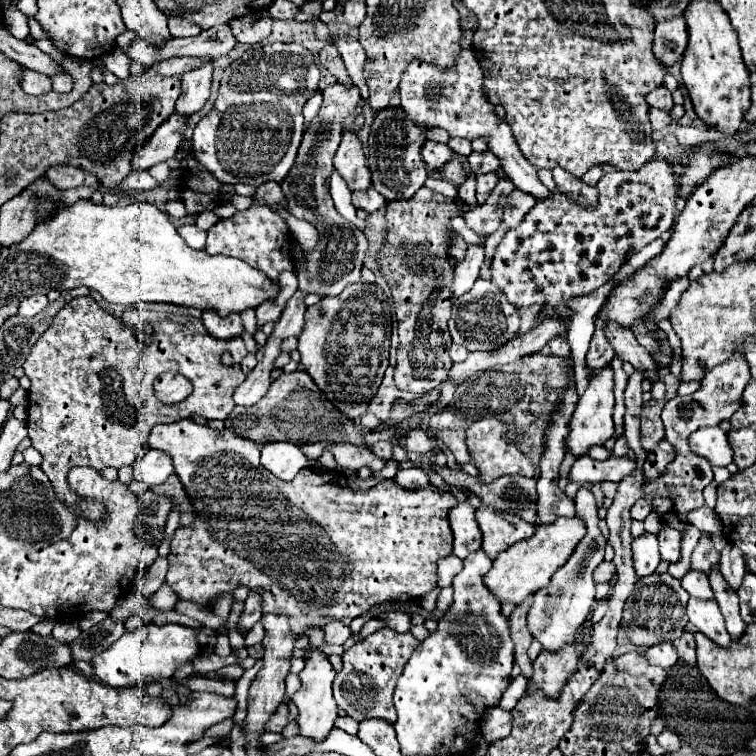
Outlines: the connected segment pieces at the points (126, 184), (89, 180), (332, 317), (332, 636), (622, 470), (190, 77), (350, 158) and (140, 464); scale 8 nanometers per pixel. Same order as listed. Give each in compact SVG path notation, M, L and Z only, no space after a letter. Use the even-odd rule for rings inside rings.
M133 171L123 183L119 189L125 191L125 189L139 189L139 191L147 191L147 189L155 189L157 187L157 181L147 173L147 171Z
M55 165L47 171L47 179L57 187L57 189L75 189L75 187L97 187L97 177L91 173L69 167L69 165Z
M359 281L349 285L337 297L323 297L317 305L307 307L305 313L305 329L299 335L299 353L301 365L311 375L311 379L319 385L325 397L349 419L361 417L367 409L367 403L377 393L383 373L389 365L389 343L391 343L391 317L393 317L393 299L391 291L385 285Z
M333 619L333 621L329 621L329 623L323 627L323 631L325 631L325 639L327 639L327 643L343 645L343 643L351 637L351 629L349 629L349 625L345 625L341 619Z
M587 455L575 461L575 465L569 471L569 481L587 485L587 483L601 483L601 481L621 481L629 473L633 473L635 461L627 457L615 457L611 455L607 461L595 461Z
M211 59L205 61L199 69L181 75L181 97L175 105L177 113L193 115L195 111L199 111L205 105L205 101L209 99L211 75L213 75Z
M343 131L341 145L333 157L333 165L341 173L341 177L347 181L351 191L371 187L371 171L367 167L363 143L353 131Z
M149 449L141 459L135 461L133 477L137 481L143 481L147 487L161 485L169 475L173 473L173 461L169 455L157 449Z

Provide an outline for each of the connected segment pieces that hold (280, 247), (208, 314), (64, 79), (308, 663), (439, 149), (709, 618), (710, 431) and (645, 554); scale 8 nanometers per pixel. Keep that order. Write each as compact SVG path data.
M269 181L269 183L263 183L261 187L257 187L251 199L253 199L253 205L249 209L237 211L231 219L217 221L207 231L205 253L237 257L237 259L249 263L251 267L263 271L271 281L277 283L281 271L295 271L295 265L297 265L289 227L287 227L285 219L281 217L281 213L275 209L277 205L287 209L285 193L281 191L281 183Z
M203 311L201 319L203 319L207 331L219 339L229 339L229 337L241 335L241 331L243 331L241 319L231 319L231 315L221 319L221 315L217 315L217 311Z
M67 73L51 75L51 81L53 81L53 91L57 91L57 93L69 93L73 87L73 79Z
M309 645L305 649L305 659L303 661L305 661L305 669L299 673L301 689L293 695L293 703L299 709L297 723L299 723L301 735L315 737L317 741L321 741L333 729L333 721L337 717L337 703L333 699L333 689L331 689L331 683L333 683L337 671L333 669L329 657L325 653L321 653L319 647Z
M425 141L423 143L423 159L429 169L441 169L449 159L453 159L453 151L447 143Z
M691 597L687 603L687 615L689 615L689 621L711 641L715 641L721 647L729 645L731 635L725 629L725 621L715 599L693 599Z
M701 427L689 435L689 447L693 453L705 457L711 465L729 465L733 461L733 451L727 441L727 433L719 427Z
M643 533L633 539L633 563L637 575L651 575L655 573L661 557L657 551L657 535Z

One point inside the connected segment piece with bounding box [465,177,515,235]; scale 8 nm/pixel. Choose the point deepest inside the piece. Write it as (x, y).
(485, 218)

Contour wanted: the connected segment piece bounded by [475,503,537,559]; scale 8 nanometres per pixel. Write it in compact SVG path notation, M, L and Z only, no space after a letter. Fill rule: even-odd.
M483 503L475 511L475 519L483 533L483 549L491 559L495 559L513 543L533 537L533 531L537 529L535 523L525 523L525 519L519 515L493 511L493 507L483 507Z

